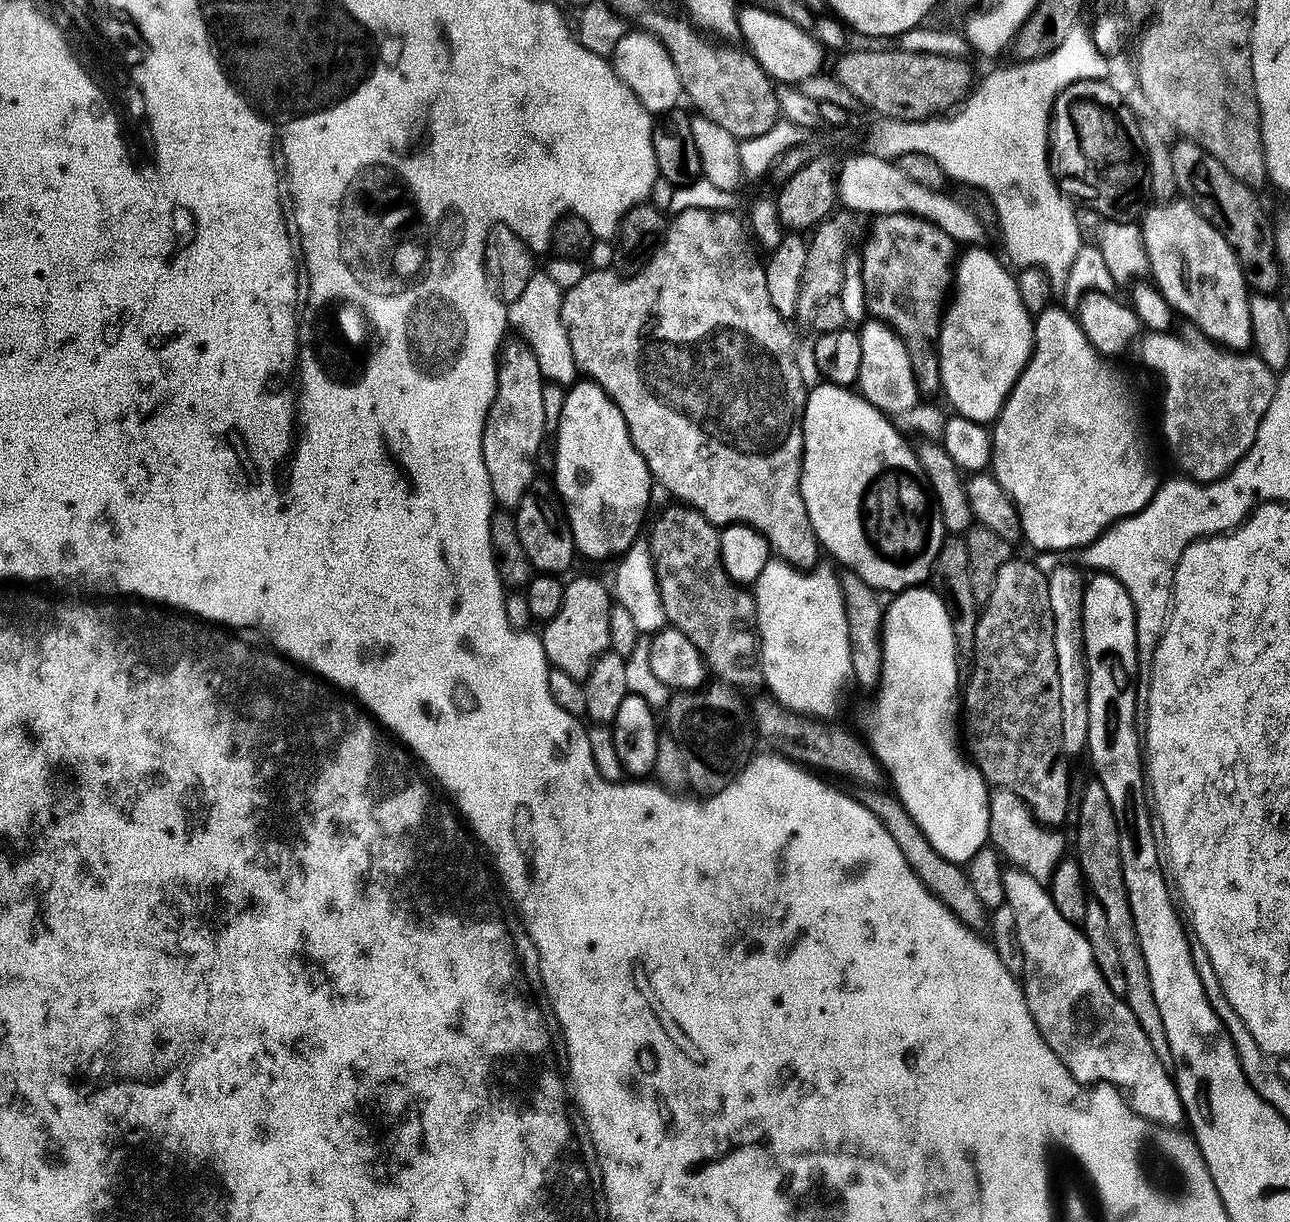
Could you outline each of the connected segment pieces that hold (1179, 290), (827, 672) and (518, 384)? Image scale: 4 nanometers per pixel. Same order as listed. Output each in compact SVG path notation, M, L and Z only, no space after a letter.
M1185 198L1153 203L1153 208L1139 221L1148 253L1150 280L1170 308L1189 320L1195 331L1204 333L1223 348L1248 350L1253 347L1250 322L1250 289L1244 280L1242 266L1226 238Z
M779 558L769 559L767 566L762 570L762 574L757 578L754 585L754 595L756 598L756 626L760 638L760 671L763 683L768 684L770 691L776 695L775 703L785 709L792 710L796 704L836 704L840 700L840 695L844 692L844 687L852 680L852 663L850 662L850 630L846 626L846 606L844 605L844 595L840 589L839 575L828 568L817 566L810 569L795 568L792 564L787 564L785 560Z
M519 338L509 339L500 349L499 364L496 370L496 397L484 419L482 434L482 458L486 462L486 474L490 474L493 501L501 509L515 510L520 499L530 491L538 476L536 455L538 446L546 439L544 423L546 413L542 411L542 390L546 383L542 370L538 370L538 360L530 350L530 346Z

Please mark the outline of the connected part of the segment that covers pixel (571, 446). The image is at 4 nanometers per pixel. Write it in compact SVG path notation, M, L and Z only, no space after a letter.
M587 378L577 379L576 383L571 385L565 391L564 405L562 406L562 418L558 422L558 430L554 433L556 441L556 466L554 469L554 488L558 493L559 503L562 505L563 511L566 513L566 519L570 530L572 531L572 541L576 543L576 551L581 557L589 556L592 560L604 560L607 556L613 558L619 557L628 551L633 544L637 543L636 536L645 527L644 515L648 512L648 503L652 500L652 488L654 489L654 481L652 475L648 473L646 462L642 458L642 454L638 454L638 450L634 446L634 442L630 442L630 434L626 422L622 418L622 414L618 410L618 406L611 400L609 396L602 390L602 386L598 386L593 380Z

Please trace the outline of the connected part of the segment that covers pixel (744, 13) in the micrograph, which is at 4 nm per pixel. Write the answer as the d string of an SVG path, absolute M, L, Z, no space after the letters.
M741 7L738 12L738 32L739 35L744 35L743 43L747 51L751 52L762 70L766 70L766 74L772 77L773 81L795 85L821 71L820 63L823 62L826 52L819 41L805 29L794 26L794 22L769 12L767 8Z

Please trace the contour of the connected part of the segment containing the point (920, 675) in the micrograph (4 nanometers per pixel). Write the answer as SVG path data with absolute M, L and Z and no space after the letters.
M931 587L906 588L889 600L884 609L880 687L874 692L876 705L864 716L863 735L884 768L887 783L892 783L891 791L918 822L930 846L950 863L964 866L989 843L990 785L962 747L962 700L958 695L962 676L956 670L954 625L942 598Z

